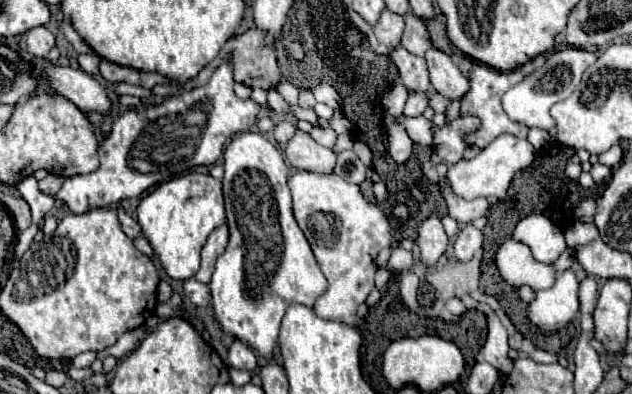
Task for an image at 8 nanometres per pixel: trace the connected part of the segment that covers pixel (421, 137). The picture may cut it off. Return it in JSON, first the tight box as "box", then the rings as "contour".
{"box":[384,114,433,145],"contour":[[[385,114],[384,124],[386,127],[389,123],[393,123],[393,121],[399,121],[405,125],[405,129],[407,129],[409,137],[413,139],[413,143],[417,143],[417,145],[431,145],[433,143],[433,131],[431,131],[433,123],[429,119],[425,119],[423,116],[407,119],[404,115],[395,117]]]}

